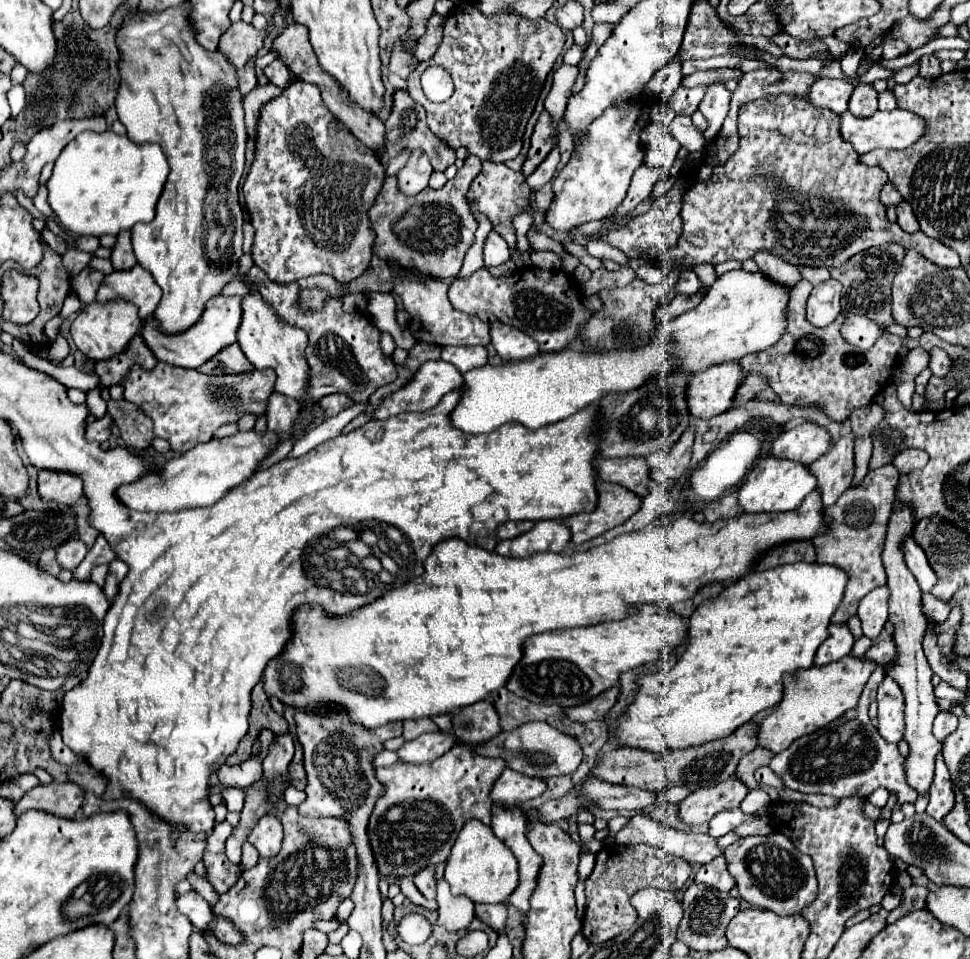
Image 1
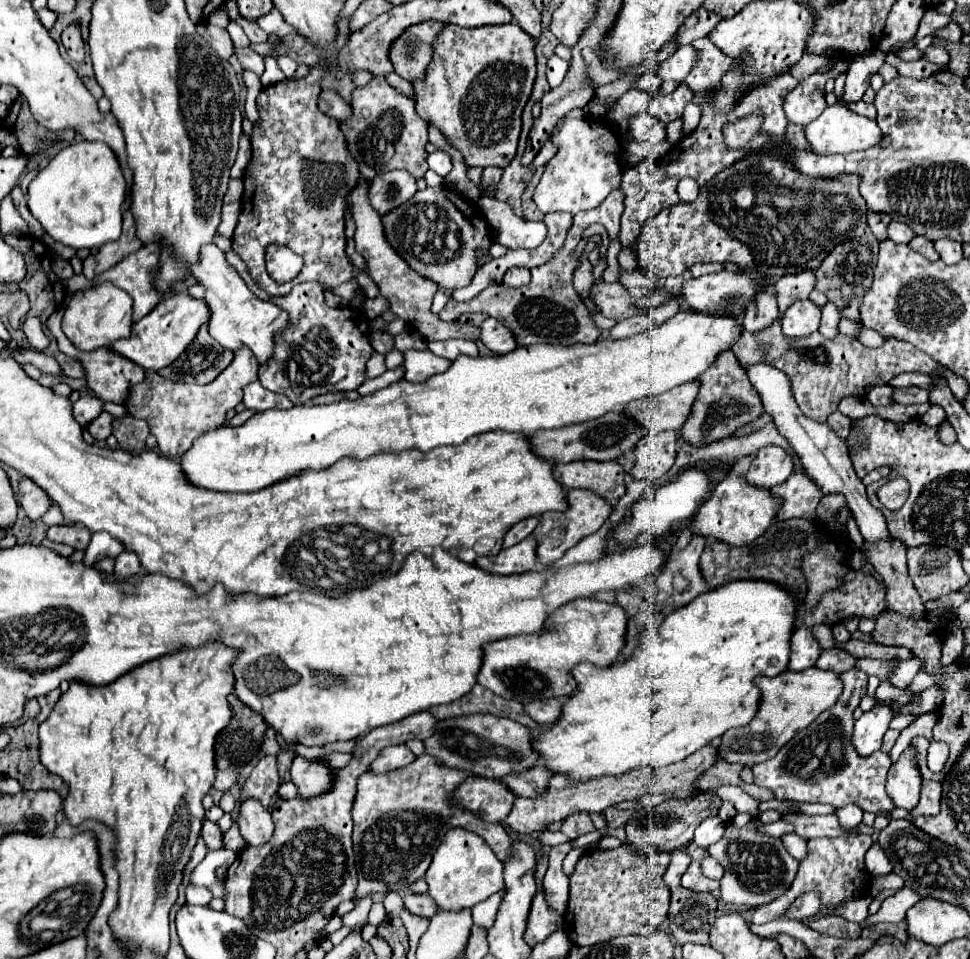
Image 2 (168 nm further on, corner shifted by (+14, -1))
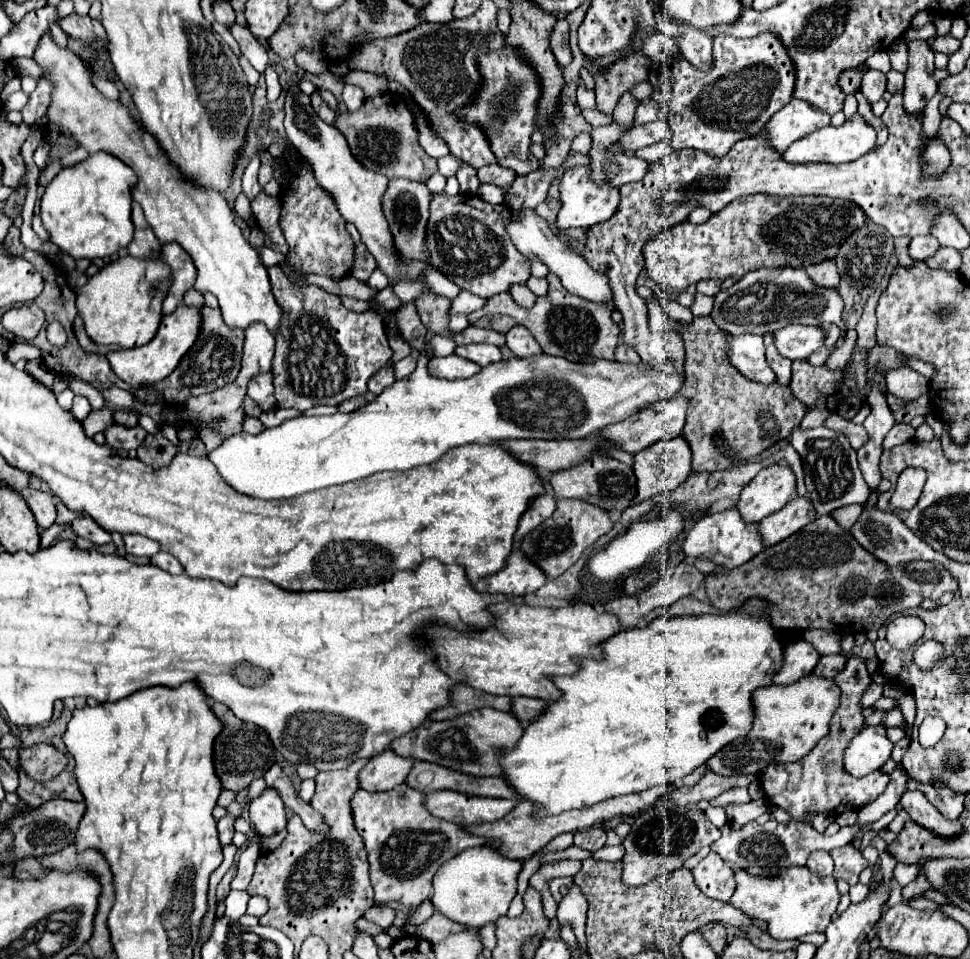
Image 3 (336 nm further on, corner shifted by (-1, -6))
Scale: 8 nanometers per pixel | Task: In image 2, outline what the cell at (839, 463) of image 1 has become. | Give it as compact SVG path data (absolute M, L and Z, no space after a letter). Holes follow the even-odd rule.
M796 471L784 481L770 489L772 497L780 499L776 519L816 519L816 507L822 499L818 485L806 477L804 471Z

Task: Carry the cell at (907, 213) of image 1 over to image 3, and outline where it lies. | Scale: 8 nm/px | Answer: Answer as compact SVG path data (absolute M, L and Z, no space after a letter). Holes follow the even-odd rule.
M915 236L909 244L909 256L913 260L927 260L939 248L939 242L933 236Z

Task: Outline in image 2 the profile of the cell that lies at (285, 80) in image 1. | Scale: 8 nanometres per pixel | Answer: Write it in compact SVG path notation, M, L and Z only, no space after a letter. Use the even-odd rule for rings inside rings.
M234 47L234 55L238 57L242 69L252 69L256 75L264 73L264 59L250 47Z

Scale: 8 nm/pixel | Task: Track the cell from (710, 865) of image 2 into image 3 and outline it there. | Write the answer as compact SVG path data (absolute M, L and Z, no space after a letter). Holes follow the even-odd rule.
M807 866L791 868L783 872L783 876L771 880L735 870L735 882L737 890L731 896L731 904L755 920L767 922L769 934L777 940L793 940L811 932L825 932L841 898L833 876L817 876L809 872Z

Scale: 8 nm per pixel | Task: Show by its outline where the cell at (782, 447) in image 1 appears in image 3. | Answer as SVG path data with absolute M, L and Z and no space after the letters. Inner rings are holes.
M769 464L743 488L737 508L749 522L761 522L795 496L795 484L797 478L787 464Z

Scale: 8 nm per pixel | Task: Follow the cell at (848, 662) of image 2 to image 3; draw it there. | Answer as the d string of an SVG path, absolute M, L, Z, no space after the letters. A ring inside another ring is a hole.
M833 654L833 656L823 656L821 662L815 668L817 676L823 678L835 678L847 664L847 656L845 654Z

